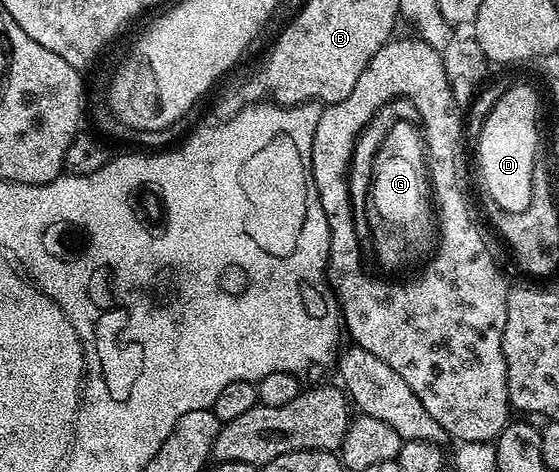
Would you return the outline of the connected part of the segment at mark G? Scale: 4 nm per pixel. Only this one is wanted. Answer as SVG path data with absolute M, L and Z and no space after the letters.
M395 119L392 129L373 158L372 180L369 186L369 196L365 208L365 216L370 228L370 244L374 246L377 262L386 270L396 270L414 255L426 249L430 242L430 234L434 232L432 214L432 191L429 183L429 173L425 170L426 149L425 137L421 129L413 122Z

